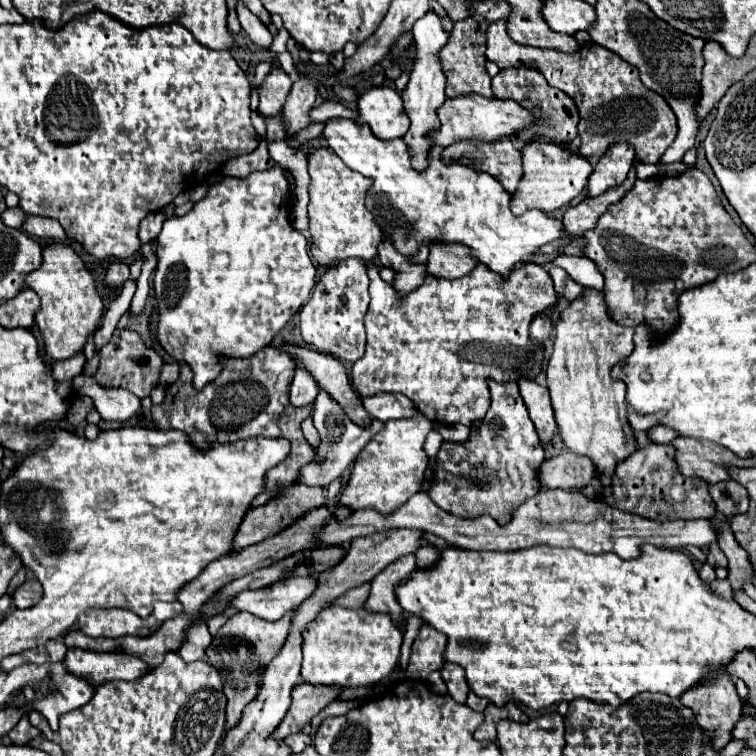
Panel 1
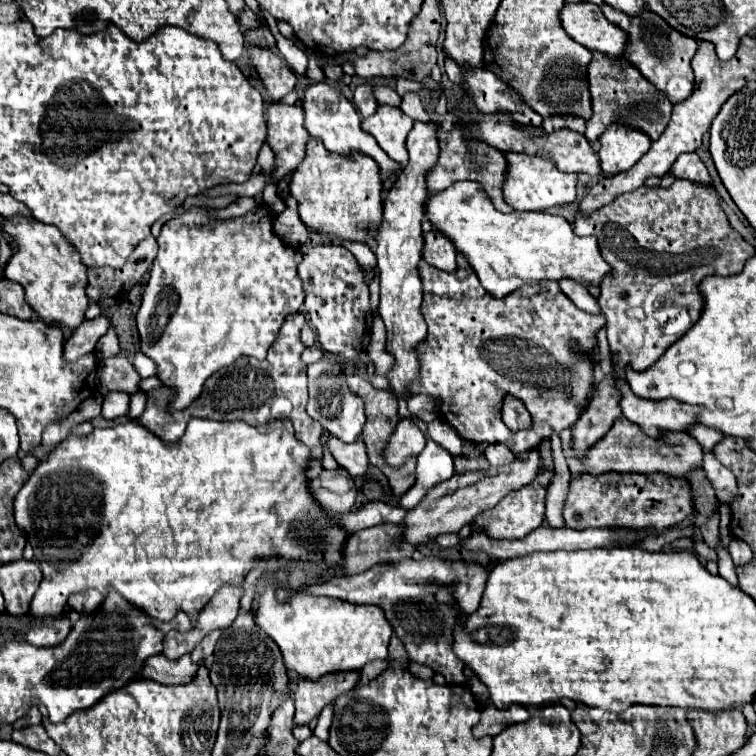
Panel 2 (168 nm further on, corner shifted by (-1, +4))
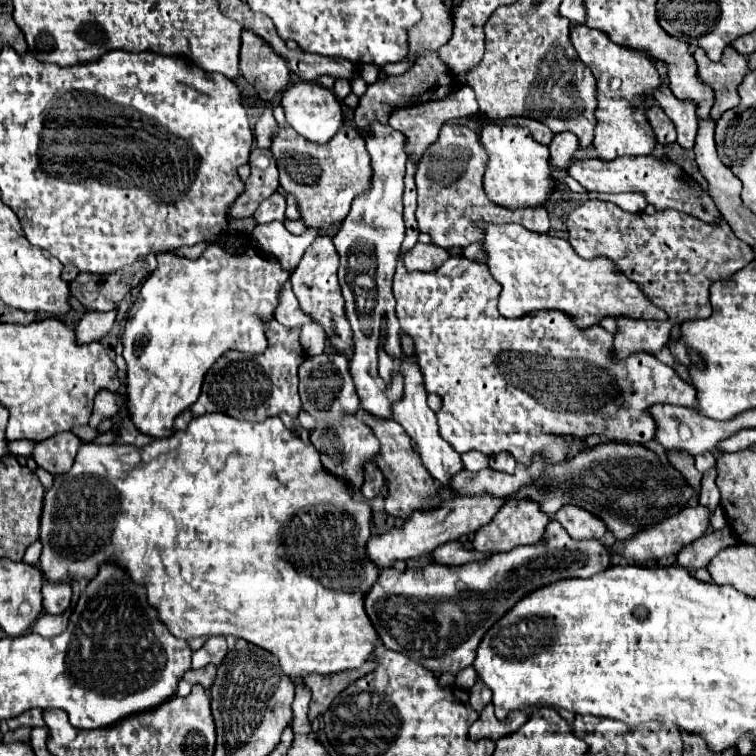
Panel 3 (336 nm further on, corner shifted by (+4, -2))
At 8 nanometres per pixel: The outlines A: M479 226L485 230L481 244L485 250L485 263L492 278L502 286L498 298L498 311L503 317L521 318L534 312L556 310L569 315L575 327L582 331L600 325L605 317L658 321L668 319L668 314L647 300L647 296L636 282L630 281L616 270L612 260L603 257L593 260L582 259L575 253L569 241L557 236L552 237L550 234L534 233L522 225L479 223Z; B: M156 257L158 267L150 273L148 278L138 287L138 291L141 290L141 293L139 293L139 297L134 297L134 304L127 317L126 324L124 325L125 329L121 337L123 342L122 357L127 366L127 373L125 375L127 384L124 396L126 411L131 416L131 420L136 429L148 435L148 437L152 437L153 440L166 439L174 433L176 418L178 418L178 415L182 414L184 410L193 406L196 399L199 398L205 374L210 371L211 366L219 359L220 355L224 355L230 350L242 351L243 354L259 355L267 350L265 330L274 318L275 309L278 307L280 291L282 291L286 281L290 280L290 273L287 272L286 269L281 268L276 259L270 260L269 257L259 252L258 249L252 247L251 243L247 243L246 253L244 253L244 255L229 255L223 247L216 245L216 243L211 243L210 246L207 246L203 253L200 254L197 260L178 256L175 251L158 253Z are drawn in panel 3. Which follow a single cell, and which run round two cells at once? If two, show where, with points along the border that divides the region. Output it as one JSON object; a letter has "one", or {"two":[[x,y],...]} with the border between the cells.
{"A":"one","B":"one"}

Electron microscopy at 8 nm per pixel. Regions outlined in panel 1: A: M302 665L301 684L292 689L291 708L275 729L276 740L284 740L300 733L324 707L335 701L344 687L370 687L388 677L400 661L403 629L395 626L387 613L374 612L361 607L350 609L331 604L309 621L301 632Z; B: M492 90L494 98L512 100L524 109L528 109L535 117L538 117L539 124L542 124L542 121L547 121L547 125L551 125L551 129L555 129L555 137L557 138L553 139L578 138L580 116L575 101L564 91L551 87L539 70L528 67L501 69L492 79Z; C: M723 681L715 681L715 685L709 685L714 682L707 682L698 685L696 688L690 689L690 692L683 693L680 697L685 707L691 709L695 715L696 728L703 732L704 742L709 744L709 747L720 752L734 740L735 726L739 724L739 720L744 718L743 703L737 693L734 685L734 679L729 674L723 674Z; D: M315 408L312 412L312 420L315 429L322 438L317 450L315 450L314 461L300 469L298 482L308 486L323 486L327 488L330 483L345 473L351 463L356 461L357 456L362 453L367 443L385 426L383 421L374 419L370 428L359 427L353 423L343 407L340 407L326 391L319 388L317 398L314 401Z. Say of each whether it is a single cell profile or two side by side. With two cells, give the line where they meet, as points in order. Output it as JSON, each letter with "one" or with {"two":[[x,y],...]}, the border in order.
{"A":{"two":[[303,681],[310,684],[335,683],[341,688]]},"B":"one","C":"one","D":"one"}

